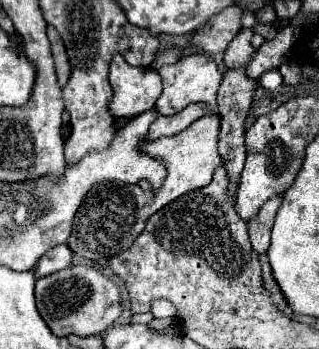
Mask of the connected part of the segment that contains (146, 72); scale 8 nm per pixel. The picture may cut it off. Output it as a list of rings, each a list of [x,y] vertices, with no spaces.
[[[115,55],[109,65],[113,97],[109,113],[113,117],[137,117],[153,109],[161,95],[161,77],[149,67],[131,67],[123,55]]]

